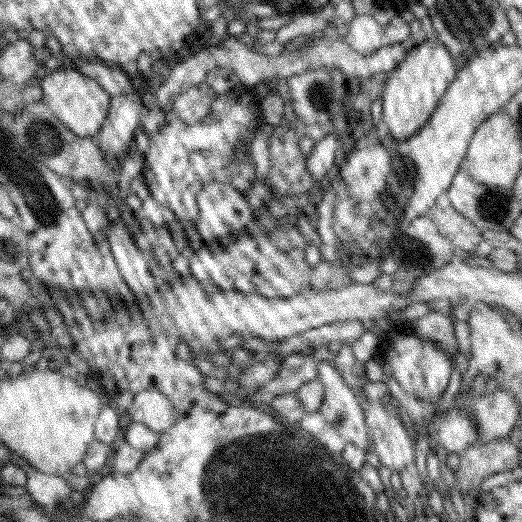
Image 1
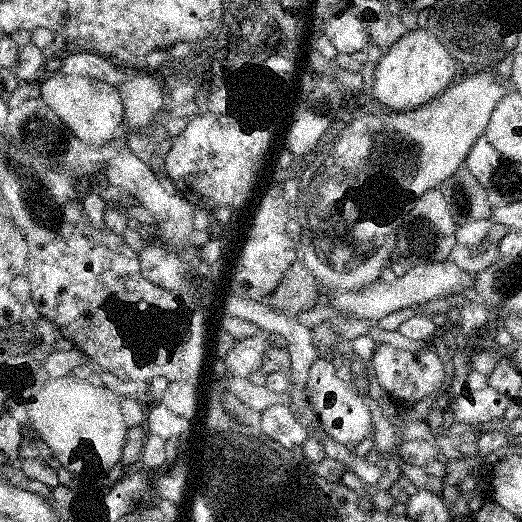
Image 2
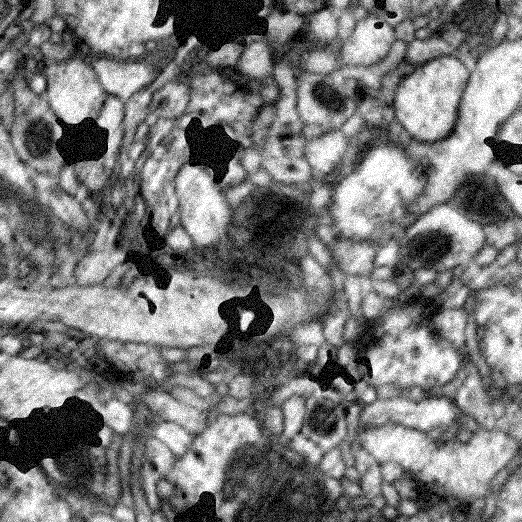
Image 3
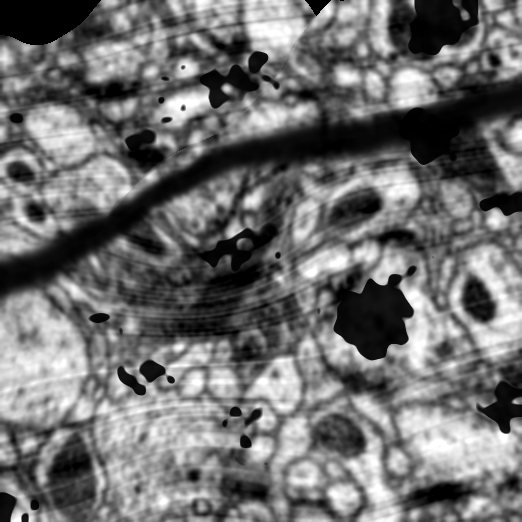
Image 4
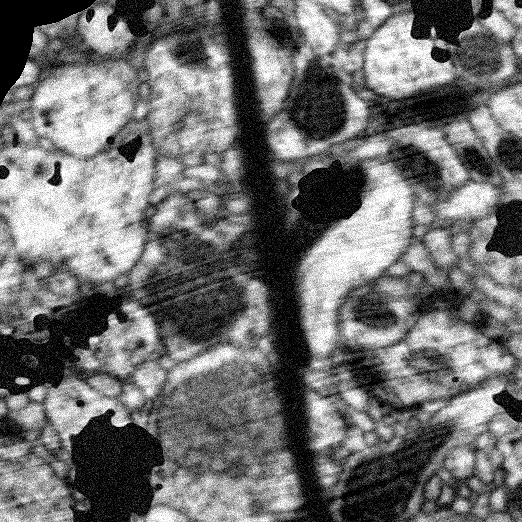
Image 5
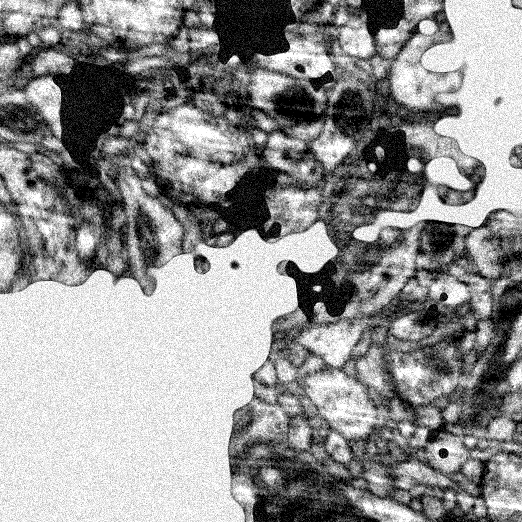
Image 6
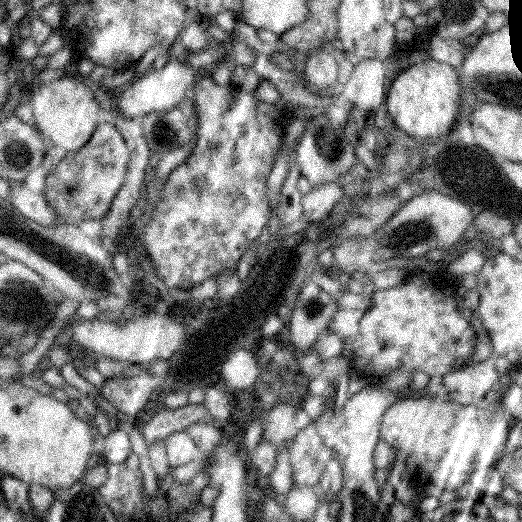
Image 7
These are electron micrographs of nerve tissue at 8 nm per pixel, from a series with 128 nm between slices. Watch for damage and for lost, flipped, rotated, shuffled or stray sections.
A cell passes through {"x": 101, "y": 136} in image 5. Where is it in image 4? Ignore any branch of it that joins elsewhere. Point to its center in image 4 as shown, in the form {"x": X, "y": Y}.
{"x": 62, "y": 132}

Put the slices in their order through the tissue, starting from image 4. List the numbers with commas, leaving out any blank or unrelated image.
4, 7, 3, 1, 2, 6, 5

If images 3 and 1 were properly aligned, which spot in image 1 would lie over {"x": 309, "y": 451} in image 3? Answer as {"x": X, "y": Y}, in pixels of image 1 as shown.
{"x": 328, "y": 448}

